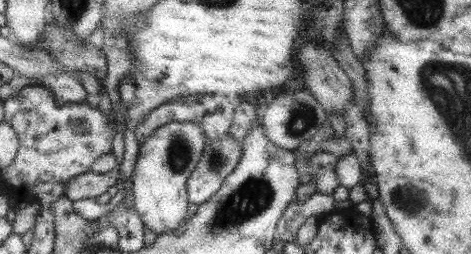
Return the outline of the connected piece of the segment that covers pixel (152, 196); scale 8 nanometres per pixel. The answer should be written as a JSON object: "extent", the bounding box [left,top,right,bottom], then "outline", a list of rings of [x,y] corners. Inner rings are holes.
{"extent":[131,121,205,235],"outline":[[[171,121],[161,125],[139,144],[131,179],[133,208],[150,231],[157,235],[173,231],[187,218],[186,206],[189,200],[186,182],[197,167],[205,144],[204,130],[191,121]]]}

